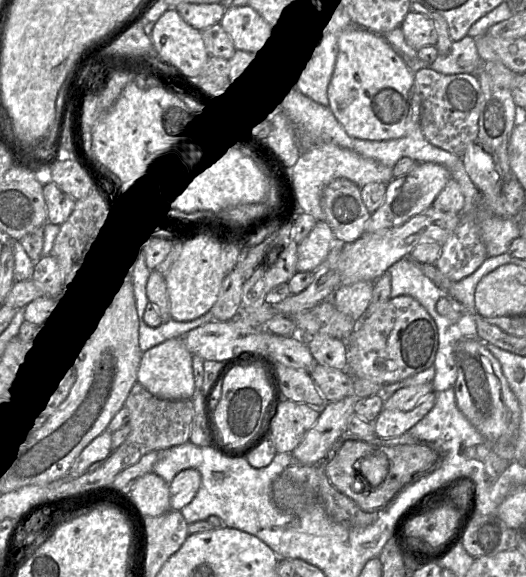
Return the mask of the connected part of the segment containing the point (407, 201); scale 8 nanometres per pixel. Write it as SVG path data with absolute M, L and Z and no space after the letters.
M430 162L417 163L407 174L395 177L386 184L382 205L370 214L365 224L365 233L402 225L411 217L432 206L436 196L451 179L449 170L440 164Z

